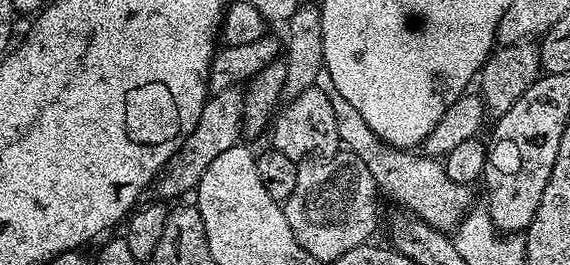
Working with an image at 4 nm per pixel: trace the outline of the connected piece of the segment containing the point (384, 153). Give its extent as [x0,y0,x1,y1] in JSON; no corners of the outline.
[314,66,472,231]

